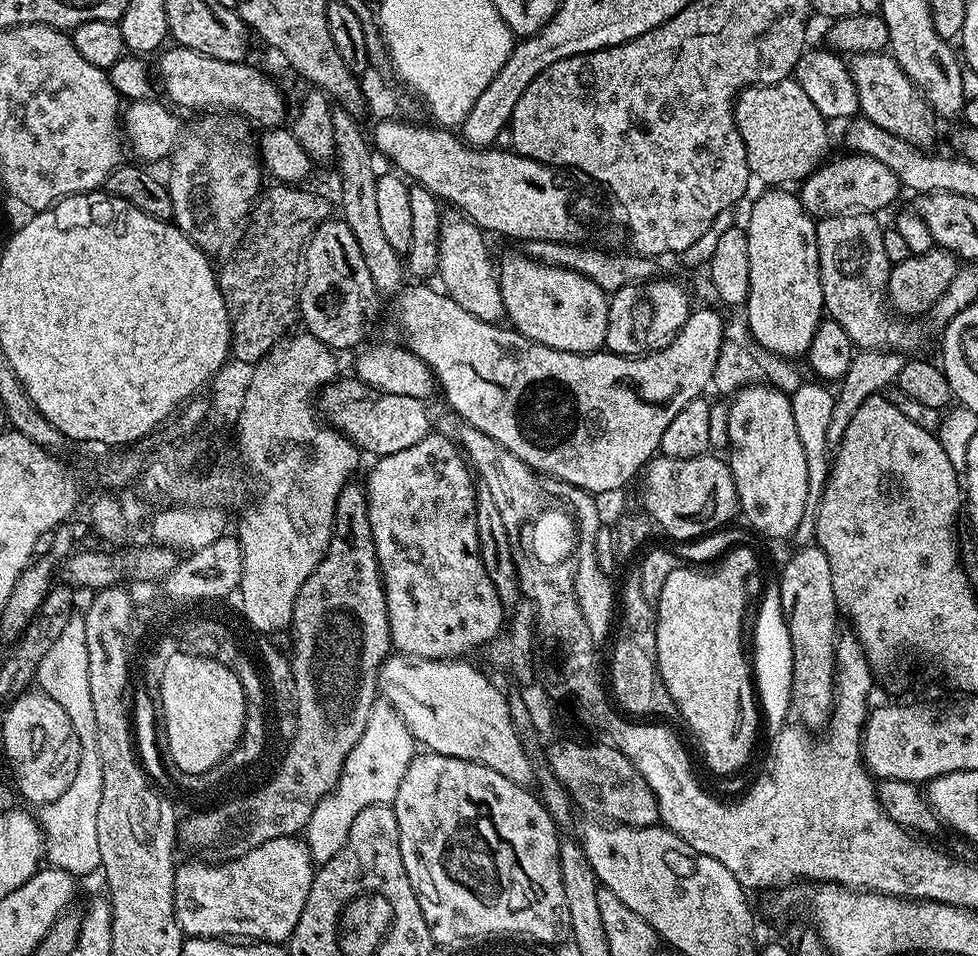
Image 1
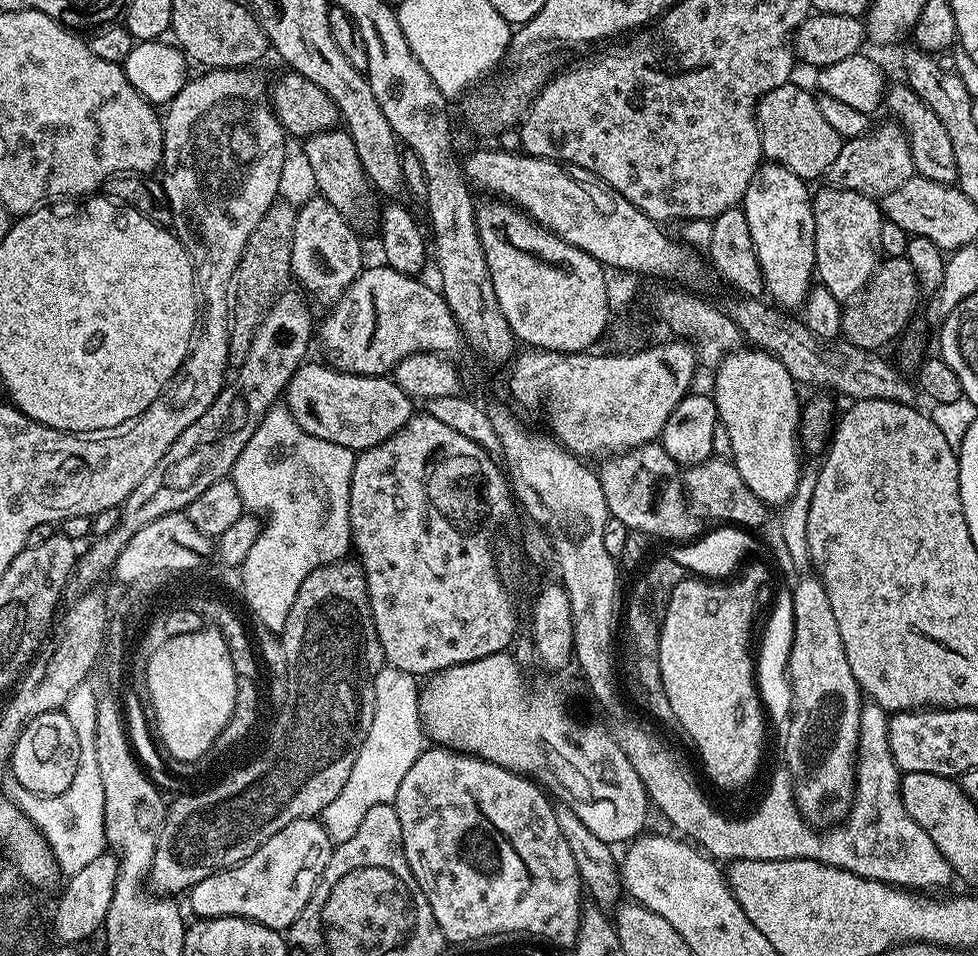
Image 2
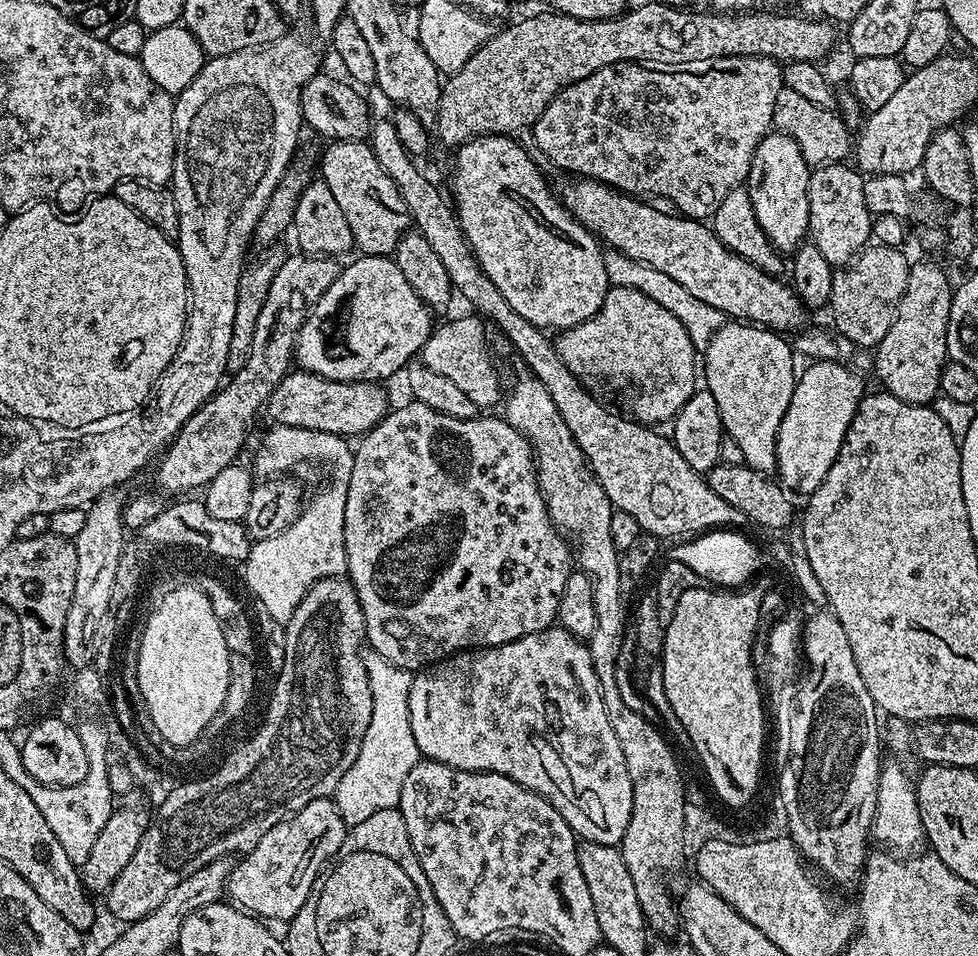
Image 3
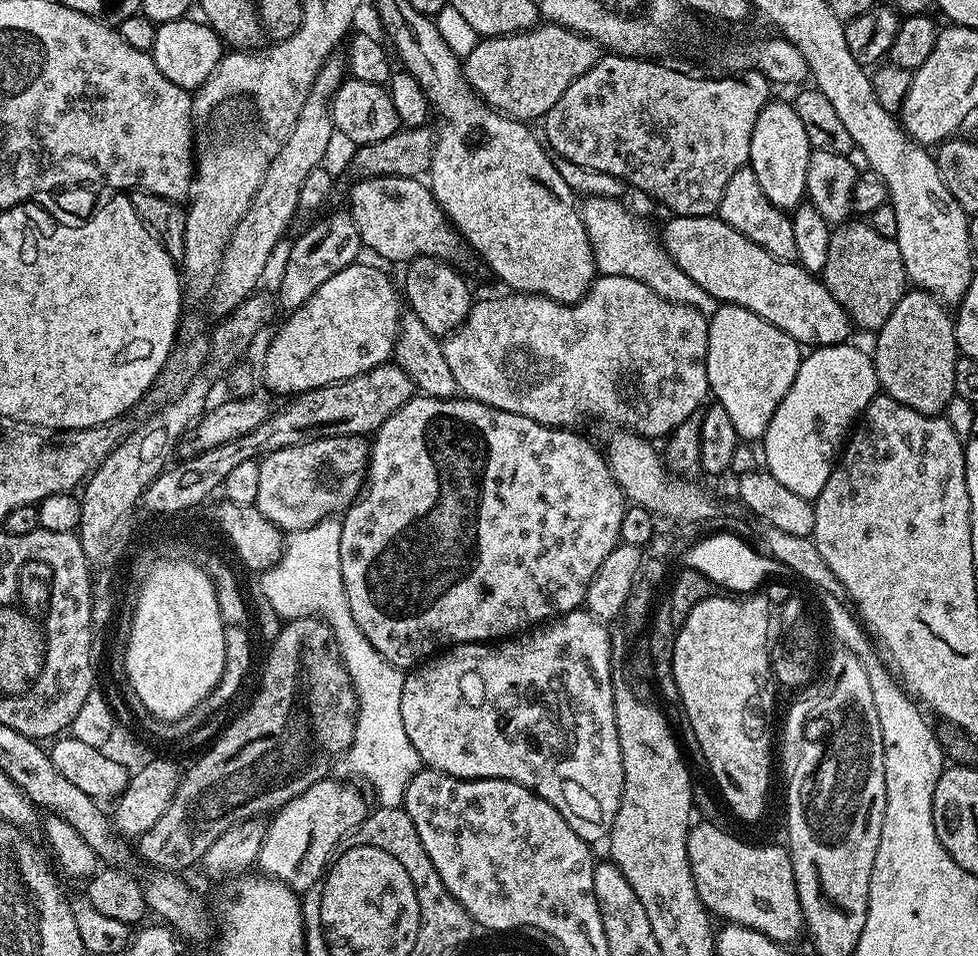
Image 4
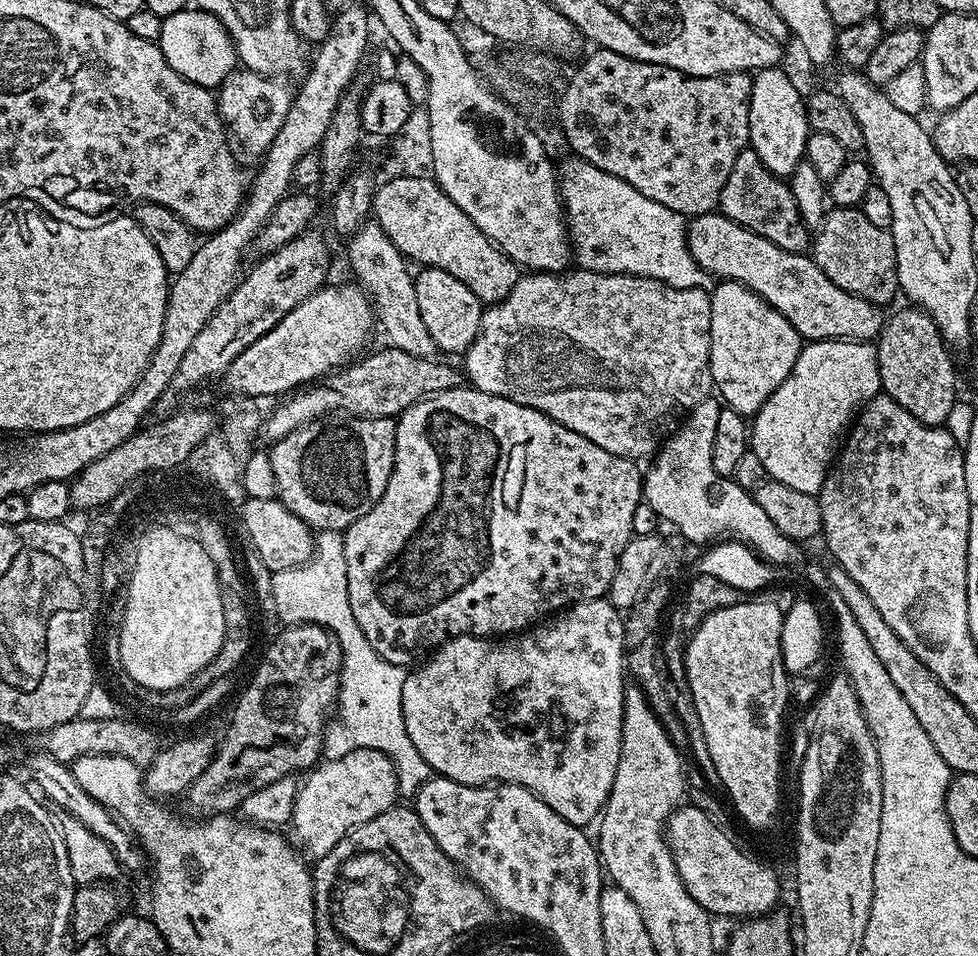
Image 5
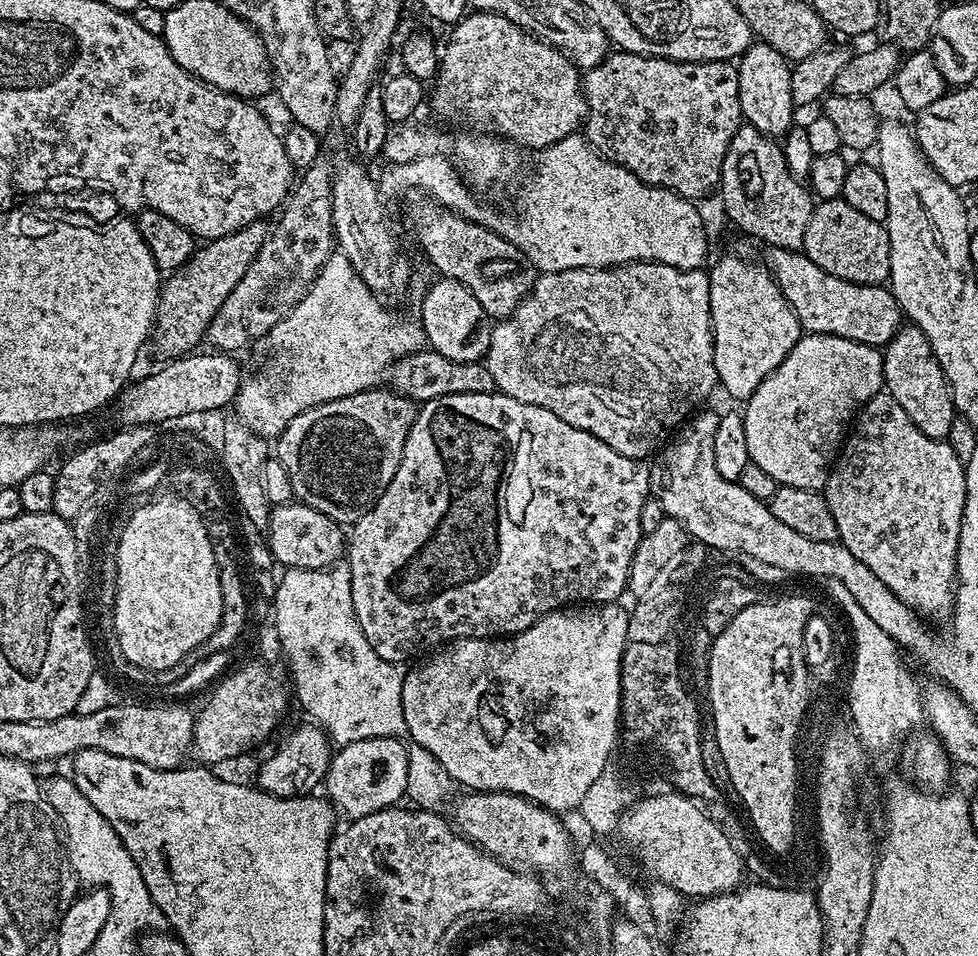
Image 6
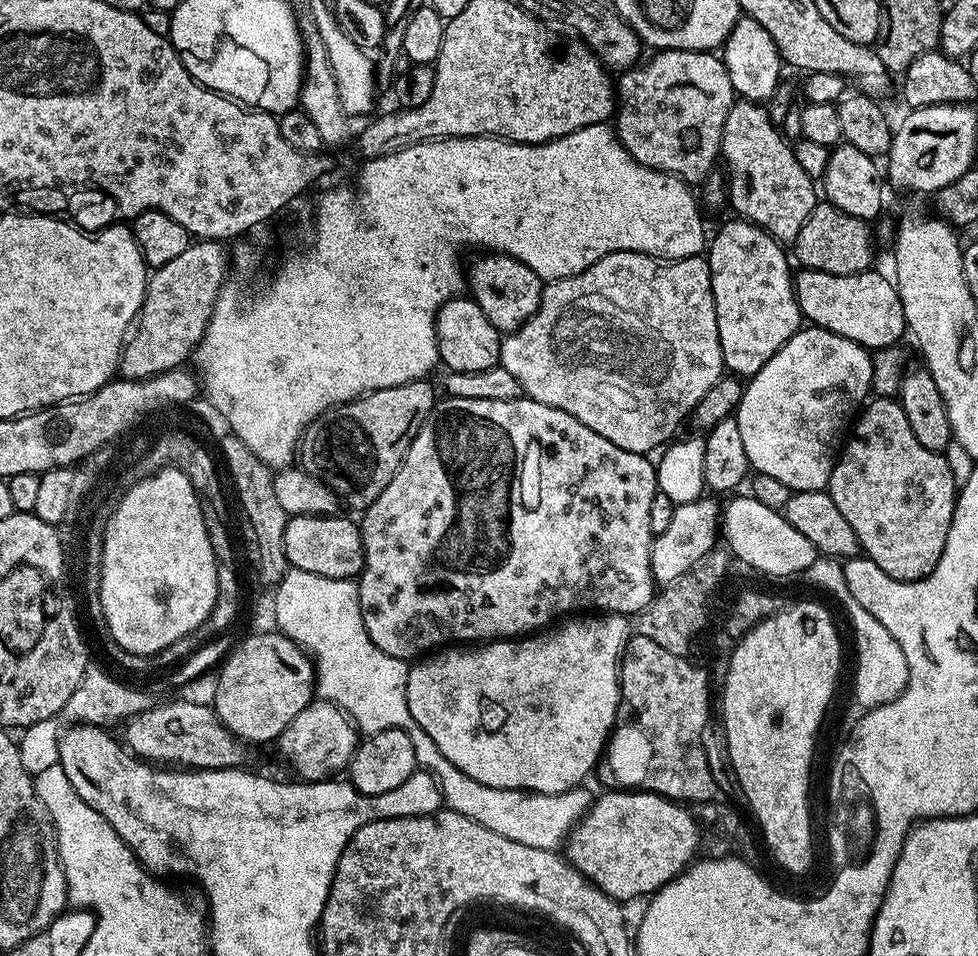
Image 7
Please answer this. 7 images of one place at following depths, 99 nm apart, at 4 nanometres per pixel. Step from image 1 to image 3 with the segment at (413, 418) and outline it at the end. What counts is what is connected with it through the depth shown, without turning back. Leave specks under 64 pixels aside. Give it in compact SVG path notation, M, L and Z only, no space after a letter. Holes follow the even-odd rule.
M294 370L284 376L262 410L274 426L316 429L336 436L356 438L372 429L390 410L390 403L379 388L377 383L371 381L328 380L312 372Z

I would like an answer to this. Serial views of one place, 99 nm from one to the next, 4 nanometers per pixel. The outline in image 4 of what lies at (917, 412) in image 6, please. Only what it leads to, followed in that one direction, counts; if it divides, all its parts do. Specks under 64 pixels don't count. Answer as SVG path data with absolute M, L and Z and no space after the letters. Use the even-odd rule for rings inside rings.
M913 287L905 291L875 336L874 359L880 388L890 398L902 402L902 406L910 406L910 410L918 410L927 416L941 415L956 395L954 366L958 349L953 313L937 296Z

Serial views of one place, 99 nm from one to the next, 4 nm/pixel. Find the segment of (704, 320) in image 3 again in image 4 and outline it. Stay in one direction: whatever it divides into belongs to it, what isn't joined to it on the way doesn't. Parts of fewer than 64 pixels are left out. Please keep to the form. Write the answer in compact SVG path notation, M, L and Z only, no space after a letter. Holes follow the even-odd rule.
M592 196L588 201L583 201L582 215L599 275L634 278L650 286L650 290L654 290L670 302L688 304L709 318L714 315L718 301L706 294L706 290L702 290L702 286L698 286L698 282L694 282L694 278L690 278L690 274L683 272L674 262L674 258L670 258L657 229L655 232L622 201L611 200L608 196Z

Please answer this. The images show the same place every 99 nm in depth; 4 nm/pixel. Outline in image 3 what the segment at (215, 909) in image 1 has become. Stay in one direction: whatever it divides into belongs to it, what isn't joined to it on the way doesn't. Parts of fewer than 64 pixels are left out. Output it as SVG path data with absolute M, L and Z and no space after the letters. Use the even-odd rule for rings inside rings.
M331 799L310 802L302 810L291 813L278 822L243 857L241 864L233 867L228 876L227 895L233 905L265 921L291 922L302 910L317 876L332 855L342 846L346 825Z

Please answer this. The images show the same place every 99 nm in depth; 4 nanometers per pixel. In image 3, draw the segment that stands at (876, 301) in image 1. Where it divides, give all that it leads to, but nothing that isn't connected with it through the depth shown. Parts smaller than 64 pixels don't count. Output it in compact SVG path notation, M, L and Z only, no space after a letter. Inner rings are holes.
M847 163L822 164L813 167L808 173L808 230L811 243L822 250L822 258L833 266L847 266L864 251L872 240L872 218L864 197L865 177L855 167Z

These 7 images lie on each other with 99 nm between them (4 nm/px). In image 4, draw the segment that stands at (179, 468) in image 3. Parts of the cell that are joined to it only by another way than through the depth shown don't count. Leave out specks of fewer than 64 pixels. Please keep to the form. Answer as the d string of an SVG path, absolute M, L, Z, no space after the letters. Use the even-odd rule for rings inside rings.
M351 211L332 212L326 220L320 221L313 228L308 228L292 244L288 252L288 261L284 264L284 273L280 276L280 304L287 310L295 310L302 307L309 298L322 286L322 282L330 282L334 274L338 274L346 266L357 263L361 259L362 245L360 242L360 231L354 222Z

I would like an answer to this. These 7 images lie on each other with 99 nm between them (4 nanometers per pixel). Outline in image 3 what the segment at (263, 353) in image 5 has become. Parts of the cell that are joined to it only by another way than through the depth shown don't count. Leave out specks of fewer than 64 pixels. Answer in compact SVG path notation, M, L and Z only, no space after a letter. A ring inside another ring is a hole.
M363 254L357 257L353 264L341 267L338 278L334 278L326 294L310 310L296 339L294 360L303 371L328 380L383 382L400 367L401 371L423 348L434 327L433 313L420 301L414 286L406 282L395 259Z

